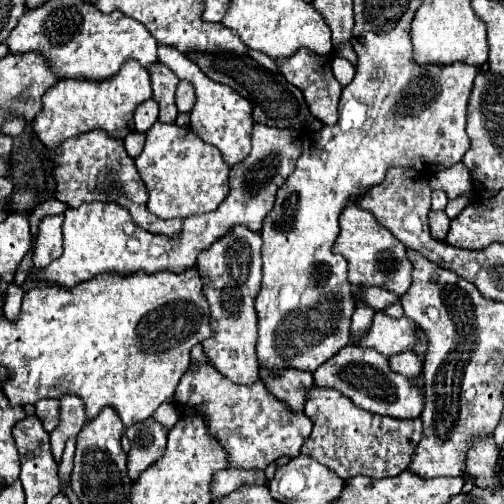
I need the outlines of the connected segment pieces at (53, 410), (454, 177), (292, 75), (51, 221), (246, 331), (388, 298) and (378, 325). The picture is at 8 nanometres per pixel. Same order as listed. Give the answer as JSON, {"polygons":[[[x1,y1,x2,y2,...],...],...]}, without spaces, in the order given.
{"polygons":[[[41,400,35,404,37,418,41,418,45,430,53,430,59,422,59,402,57,400]],[[455,164,453,168,447,168,447,170,441,170,441,172,435,172,431,178,429,178,429,186,433,190,441,188,445,190,445,194,449,198,453,196,459,196,463,192,473,192,473,184,471,184,471,178,469,178,469,172,463,164]],[[299,50,295,56,291,56,291,60,277,62,279,70,283,72,283,76,305,94,309,110,323,124,335,124,337,122,337,104,339,104,339,98,341,98,341,84,333,78,331,60,333,60,333,56,321,58,321,56,309,54,307,50]],[[63,214,41,218,37,242,35,242,35,250,33,250,33,264,37,268,47,266,61,256,61,252,63,252,63,248,61,248,61,244,63,244,61,226,63,226]],[[245,226,233,228,227,236,199,254,197,272,209,280,203,286,203,294,211,310,211,336,203,342,203,352,231,382,253,384,259,378,259,362,255,356,257,314,253,300,261,288,261,236]],[[373,286,373,288,361,288,361,292,359,292,359,300,361,300,363,304,371,306,373,310,381,310,381,308,387,308,389,304,397,302,399,298,393,296,393,292,385,290,385,288,377,288,377,286]],[[377,312,369,334,359,342,359,346,373,348,391,358,397,352,413,350,417,340,417,326,405,314,401,318,389,318,383,312]]]}

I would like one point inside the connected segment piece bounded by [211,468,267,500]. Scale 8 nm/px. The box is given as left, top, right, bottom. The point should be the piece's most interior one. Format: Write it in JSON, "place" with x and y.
{"place":[228,480]}

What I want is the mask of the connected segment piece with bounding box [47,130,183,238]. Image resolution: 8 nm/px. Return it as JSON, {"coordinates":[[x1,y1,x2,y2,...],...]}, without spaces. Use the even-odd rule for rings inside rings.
{"coordinates":[[93,130,75,138,69,138,61,144,59,150,47,150,47,156,53,160,53,176,57,180,57,200,65,202,69,208,77,208,83,202,93,200,115,200,117,204,125,206,135,224,145,228,151,234,161,234,167,238,175,238,181,234,183,220,171,218,161,220,147,210,147,194,145,184,135,168,133,158,127,156,123,142,109,138,101,130]]}

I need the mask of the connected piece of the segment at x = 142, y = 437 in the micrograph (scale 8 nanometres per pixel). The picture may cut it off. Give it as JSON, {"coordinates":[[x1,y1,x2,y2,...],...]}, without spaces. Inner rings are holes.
{"coordinates":[[147,418,139,424,133,424,127,430,131,450,127,454,127,474,131,480,137,480,151,464,155,464,167,446,167,430,157,424,153,418]]}

